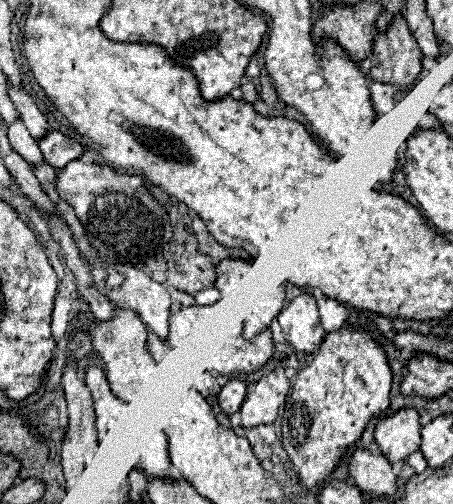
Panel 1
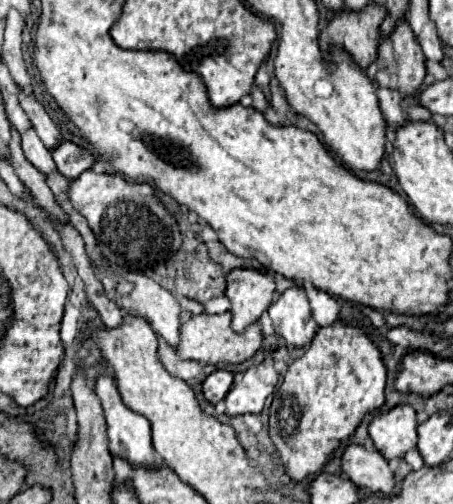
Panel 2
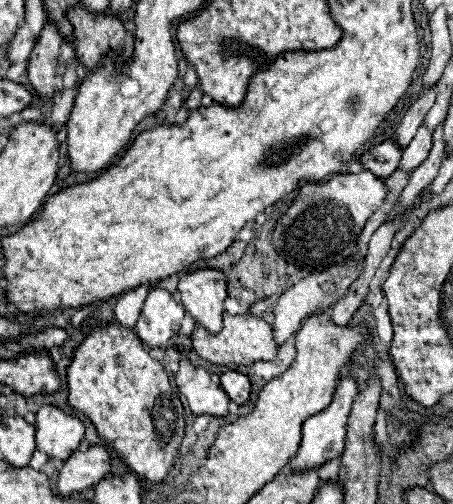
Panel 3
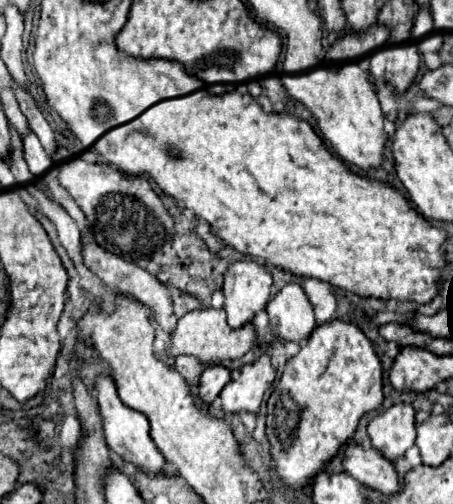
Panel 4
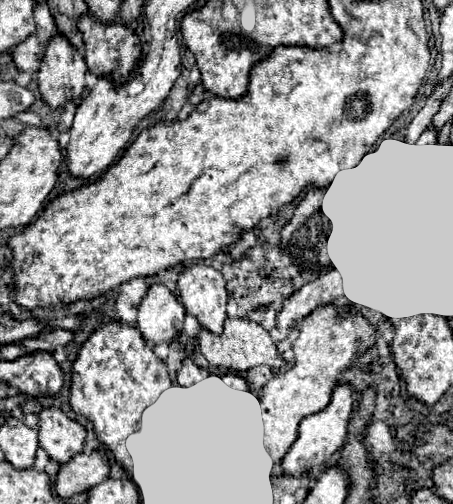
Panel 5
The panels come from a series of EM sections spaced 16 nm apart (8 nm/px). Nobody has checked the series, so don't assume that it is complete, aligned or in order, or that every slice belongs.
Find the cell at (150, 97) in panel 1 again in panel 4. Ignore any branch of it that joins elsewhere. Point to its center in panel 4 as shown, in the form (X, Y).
(268, 187)

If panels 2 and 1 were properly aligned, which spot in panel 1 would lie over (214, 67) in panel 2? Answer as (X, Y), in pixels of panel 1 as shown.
(206, 60)

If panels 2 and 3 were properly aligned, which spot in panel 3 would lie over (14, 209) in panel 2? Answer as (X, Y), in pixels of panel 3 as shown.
(438, 209)

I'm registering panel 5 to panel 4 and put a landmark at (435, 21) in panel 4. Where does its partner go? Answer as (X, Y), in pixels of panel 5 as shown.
(31, 12)

